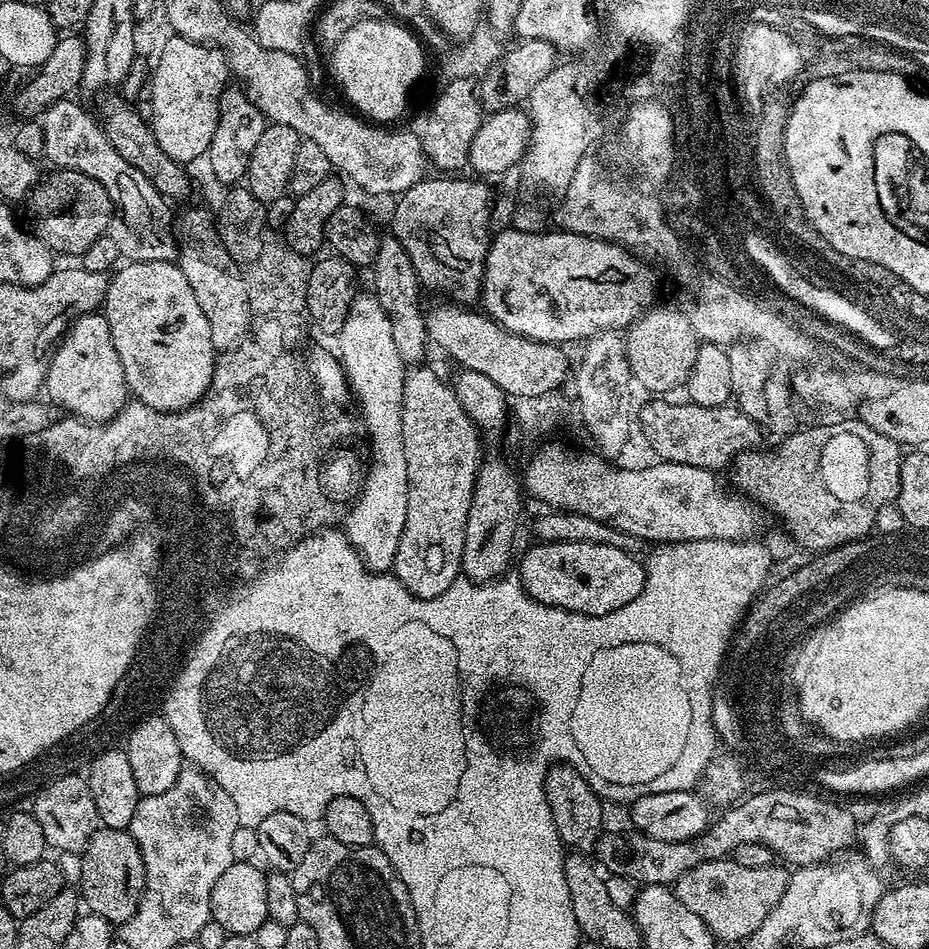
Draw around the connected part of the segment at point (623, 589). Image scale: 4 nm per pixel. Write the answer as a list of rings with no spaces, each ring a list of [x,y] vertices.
[[[582,541],[536,542],[531,547],[518,560],[520,583],[529,596],[552,608],[581,612],[584,616],[605,616],[634,602],[644,589],[645,565],[641,561],[639,564],[631,551]]]

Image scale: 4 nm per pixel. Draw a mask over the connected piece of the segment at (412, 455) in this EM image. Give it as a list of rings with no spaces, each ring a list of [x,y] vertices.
[[[432,368],[407,369],[402,394],[402,442],[406,446],[406,474],[408,475],[408,505],[406,526],[402,526],[402,542],[394,554],[391,571],[396,579],[410,590],[412,596],[423,600],[438,598],[461,575],[462,546],[466,538],[466,518],[470,514],[472,491],[482,456],[476,452],[481,433],[471,418],[462,410],[455,387],[444,385],[444,380]]]

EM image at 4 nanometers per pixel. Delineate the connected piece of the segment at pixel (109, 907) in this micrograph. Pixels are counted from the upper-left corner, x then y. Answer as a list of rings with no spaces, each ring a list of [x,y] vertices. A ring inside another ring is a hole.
[[[97,827],[90,842],[81,855],[82,876],[78,883],[78,892],[83,903],[88,903],[87,911],[93,916],[106,918],[109,924],[124,924],[138,910],[138,902],[144,897],[144,862],[142,850],[138,850],[138,842],[134,842],[131,832],[122,828]]]

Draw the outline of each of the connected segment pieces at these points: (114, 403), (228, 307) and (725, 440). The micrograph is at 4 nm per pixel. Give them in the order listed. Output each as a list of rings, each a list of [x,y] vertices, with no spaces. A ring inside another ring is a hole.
[[[103,314],[80,316],[64,333],[51,353],[44,388],[53,405],[61,404],[65,413],[89,422],[112,420],[129,403],[126,374],[118,350],[114,350],[114,338]]]
[[[192,208],[181,220],[179,217],[178,263],[182,274],[186,274],[186,282],[190,282],[190,290],[194,290],[194,298],[198,298],[198,306],[202,306],[202,314],[206,314],[210,342],[214,342],[217,353],[236,347],[249,335],[254,313],[246,294],[244,268],[236,264],[226,246],[222,246],[213,213],[204,208]]]
[[[658,396],[645,401],[638,410],[638,428],[655,456],[663,463],[698,466],[719,471],[743,451],[753,449],[760,438],[761,427],[734,404],[718,407],[698,406],[689,400],[672,402]]]

